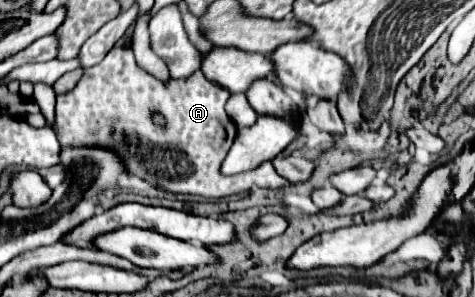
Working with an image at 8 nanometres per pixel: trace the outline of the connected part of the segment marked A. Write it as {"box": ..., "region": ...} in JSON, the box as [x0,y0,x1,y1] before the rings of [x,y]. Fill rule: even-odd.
{"box":[56,48,290,198],"region":[[[112,48],[100,64],[86,68],[84,78],[72,92],[56,96],[56,134],[62,146],[104,146],[122,154],[130,174],[156,182],[170,192],[226,198],[246,194],[252,188],[290,186],[272,162],[236,176],[220,174],[220,164],[237,134],[224,110],[228,98],[230,92],[210,82],[202,72],[194,72],[190,80],[164,84],[138,68],[132,48]],[[156,110],[166,118],[166,130],[152,122]]]}

